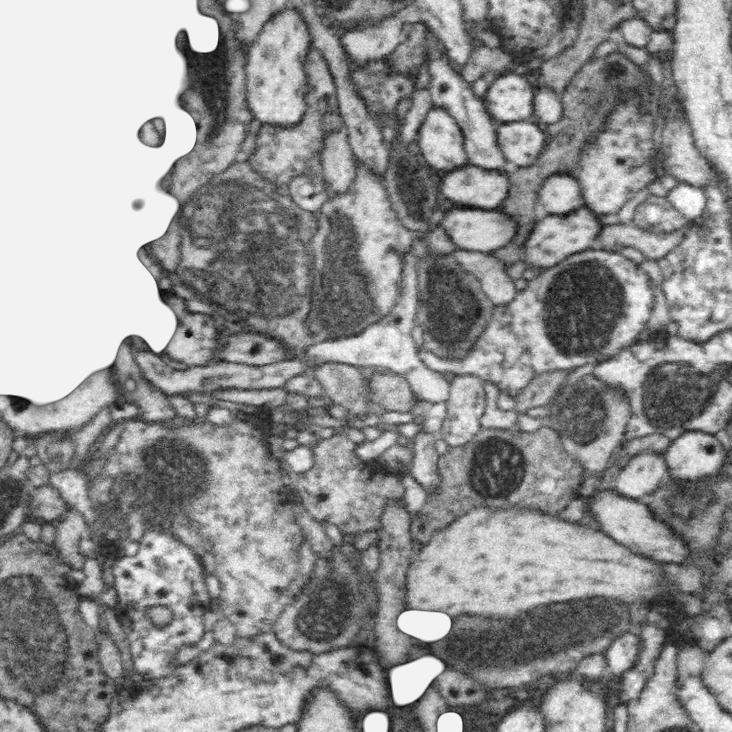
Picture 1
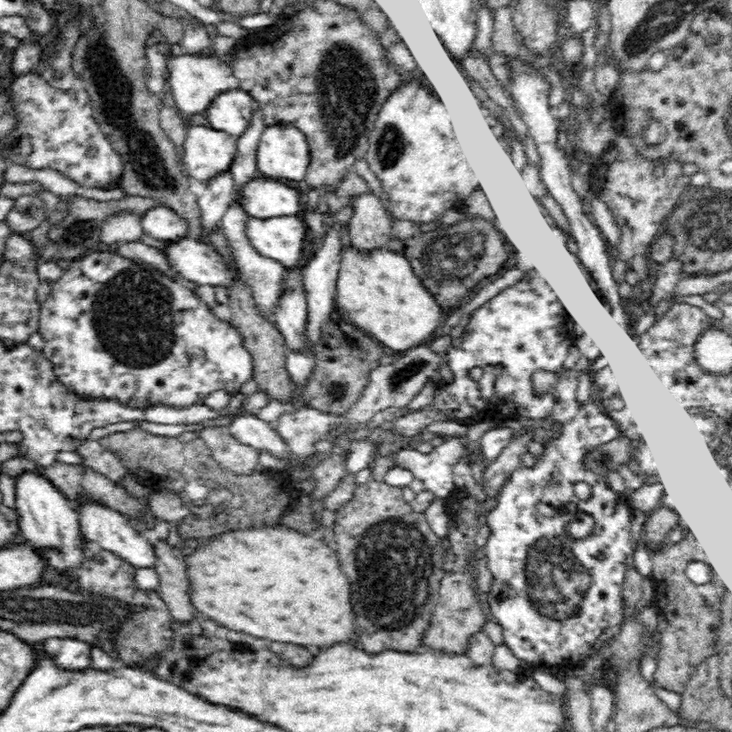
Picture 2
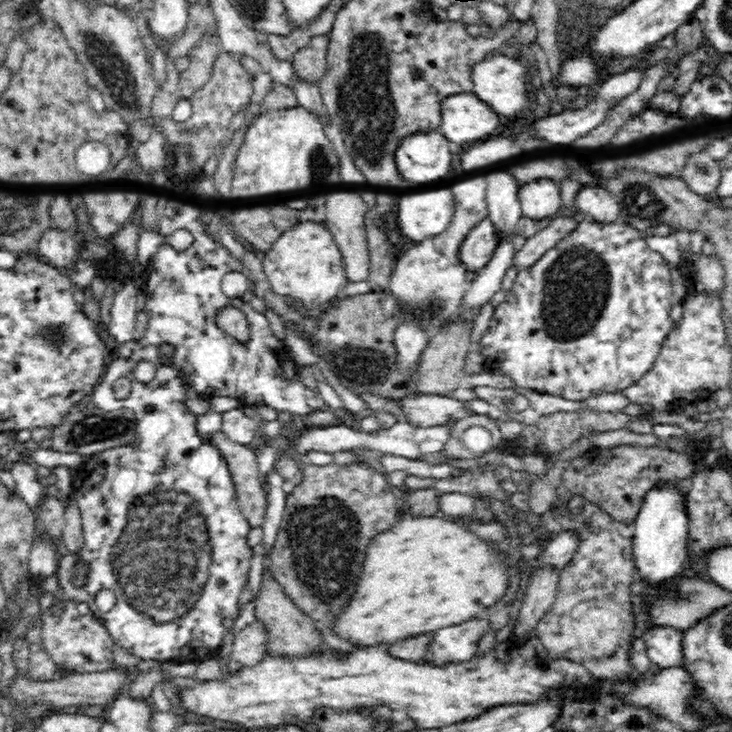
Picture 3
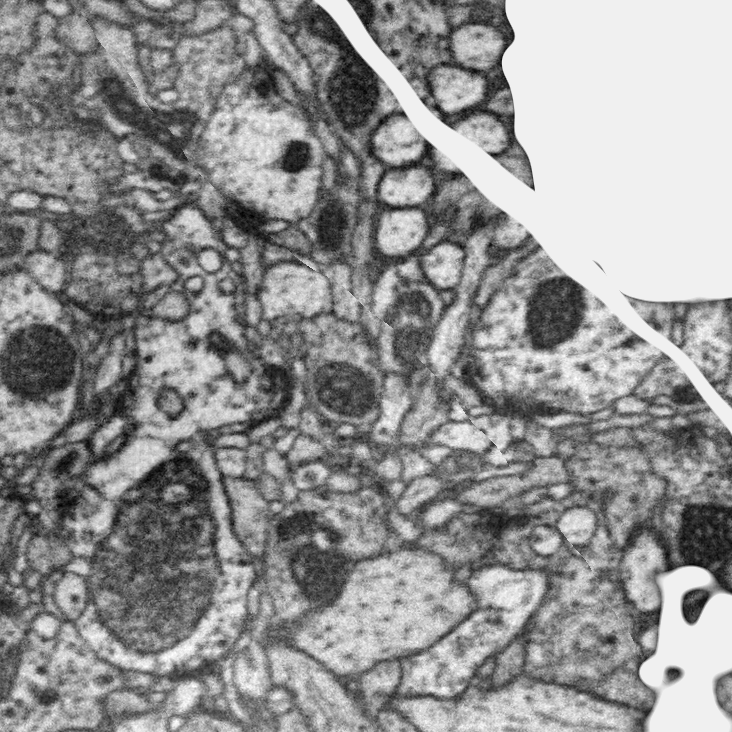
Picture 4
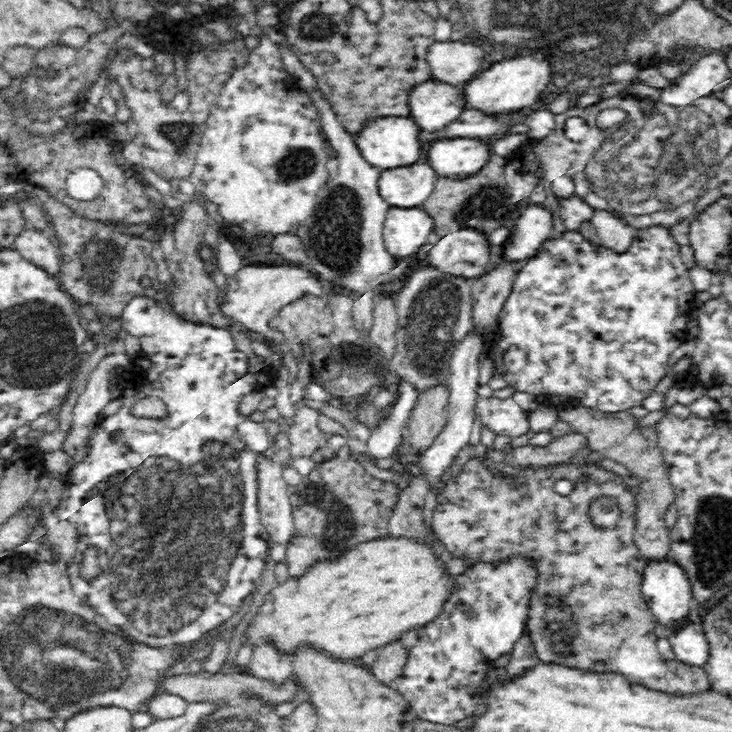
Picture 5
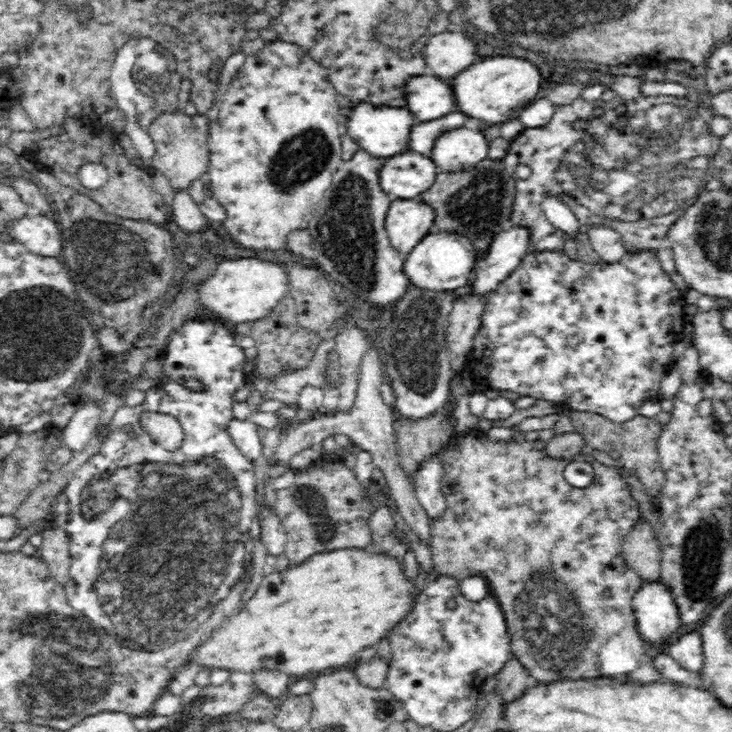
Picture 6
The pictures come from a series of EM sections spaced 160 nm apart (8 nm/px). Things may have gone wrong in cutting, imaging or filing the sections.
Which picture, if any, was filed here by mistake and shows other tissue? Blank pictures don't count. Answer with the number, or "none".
none

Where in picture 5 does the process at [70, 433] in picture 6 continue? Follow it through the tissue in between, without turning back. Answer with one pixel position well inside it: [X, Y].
[96, 396]

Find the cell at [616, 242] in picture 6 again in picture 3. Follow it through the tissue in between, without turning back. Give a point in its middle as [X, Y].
[601, 206]

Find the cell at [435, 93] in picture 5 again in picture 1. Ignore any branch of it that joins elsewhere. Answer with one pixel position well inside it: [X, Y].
[509, 99]

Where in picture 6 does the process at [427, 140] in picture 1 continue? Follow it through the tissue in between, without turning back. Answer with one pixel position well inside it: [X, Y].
[382, 131]

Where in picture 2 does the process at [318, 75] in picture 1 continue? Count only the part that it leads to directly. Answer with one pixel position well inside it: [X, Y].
[426, 163]

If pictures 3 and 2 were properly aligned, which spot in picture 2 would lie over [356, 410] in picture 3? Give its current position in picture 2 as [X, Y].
[362, 428]

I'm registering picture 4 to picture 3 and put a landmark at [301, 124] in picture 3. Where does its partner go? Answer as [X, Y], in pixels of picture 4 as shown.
[285, 111]

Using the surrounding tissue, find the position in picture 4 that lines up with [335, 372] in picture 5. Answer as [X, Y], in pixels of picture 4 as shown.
[320, 394]

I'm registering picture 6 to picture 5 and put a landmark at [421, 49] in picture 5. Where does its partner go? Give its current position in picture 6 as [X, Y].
[430, 43]

